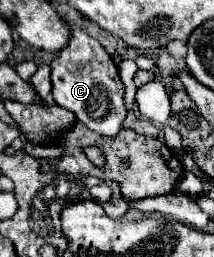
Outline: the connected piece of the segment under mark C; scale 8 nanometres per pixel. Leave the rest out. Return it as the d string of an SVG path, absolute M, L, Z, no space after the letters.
M69 24L71 38L67 46L57 52L51 62L51 80L53 80L53 100L57 106L75 114L75 118L101 136L115 136L127 116L123 102L123 82L113 58L105 48L85 34L79 26Z

